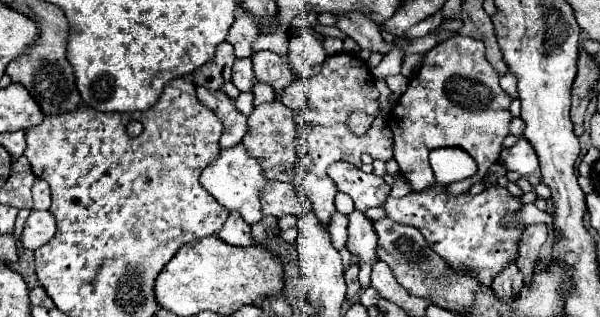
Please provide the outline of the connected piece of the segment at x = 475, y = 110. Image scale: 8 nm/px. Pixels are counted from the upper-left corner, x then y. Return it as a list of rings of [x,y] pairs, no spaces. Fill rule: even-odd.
[[[456,35],[424,53],[418,75],[410,79],[406,93],[388,117],[388,127],[394,133],[394,159],[412,189],[426,191],[436,187],[436,177],[428,163],[428,153],[436,147],[460,147],[478,163],[476,175],[446,185],[448,193],[466,193],[470,185],[482,181],[488,169],[498,163],[504,149],[502,141],[510,135],[510,101],[512,97],[498,83],[496,69],[486,59],[484,41]]]

